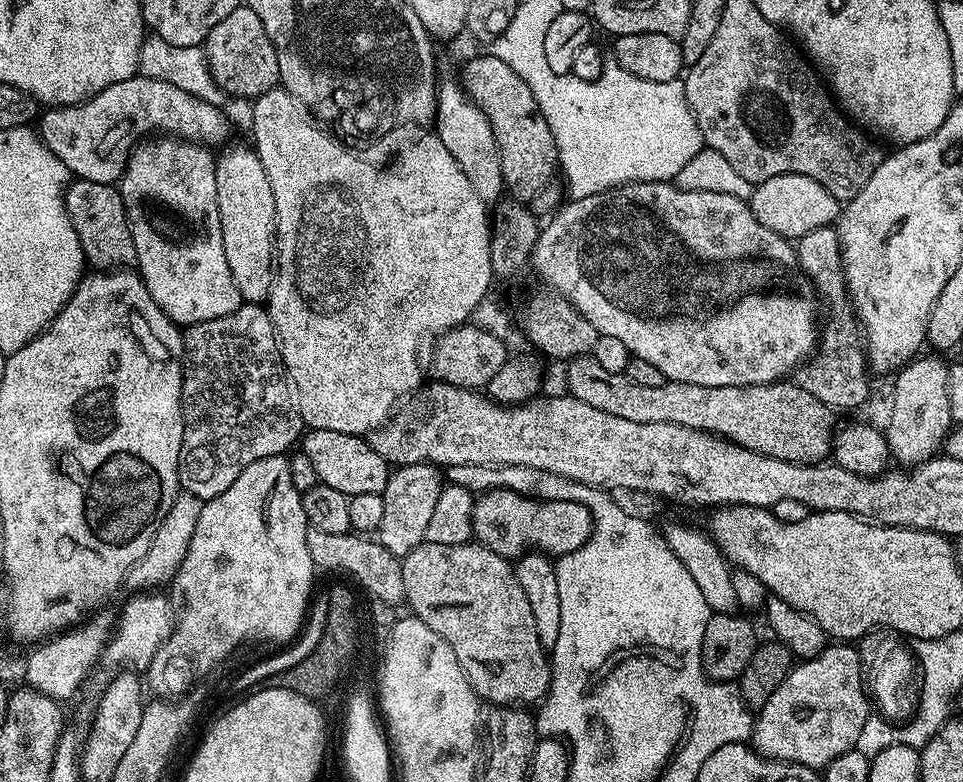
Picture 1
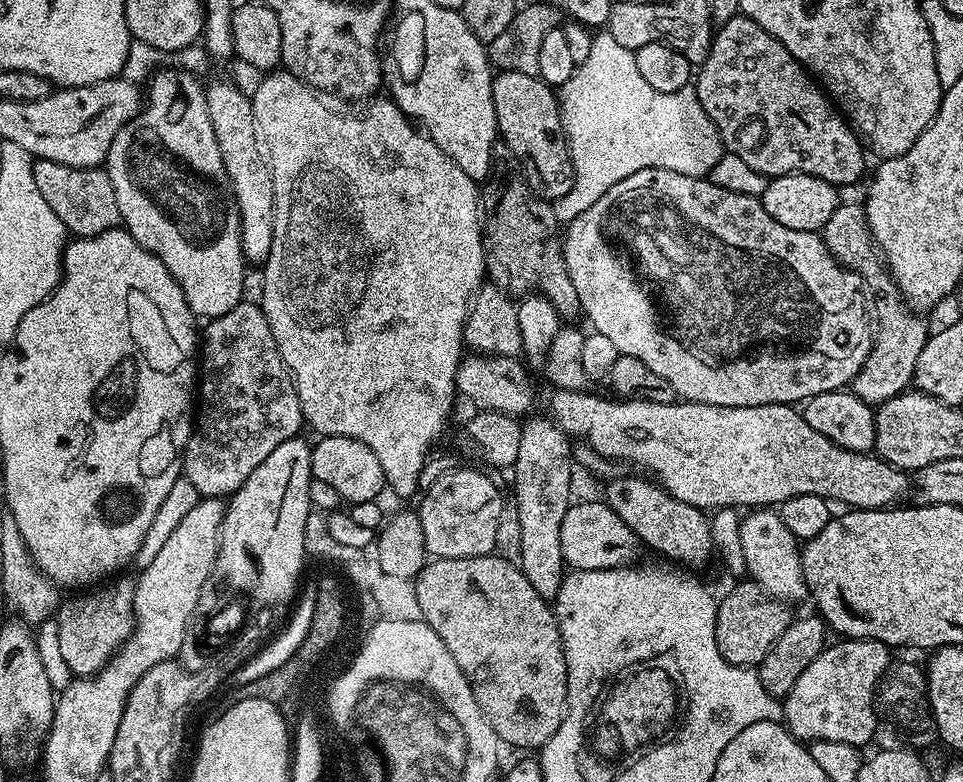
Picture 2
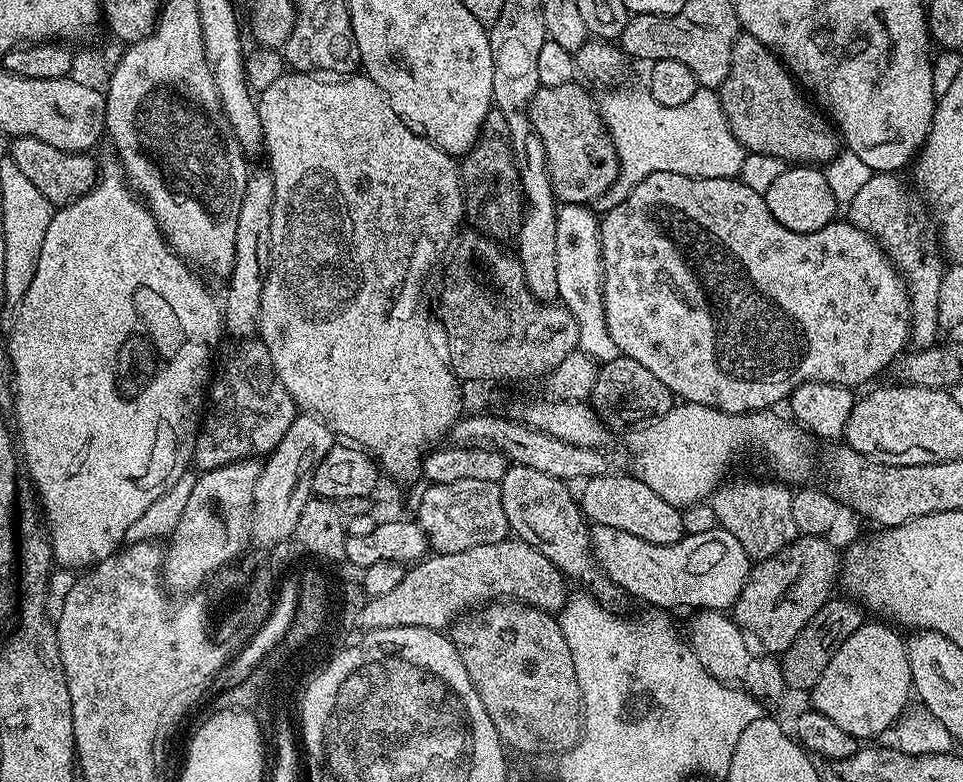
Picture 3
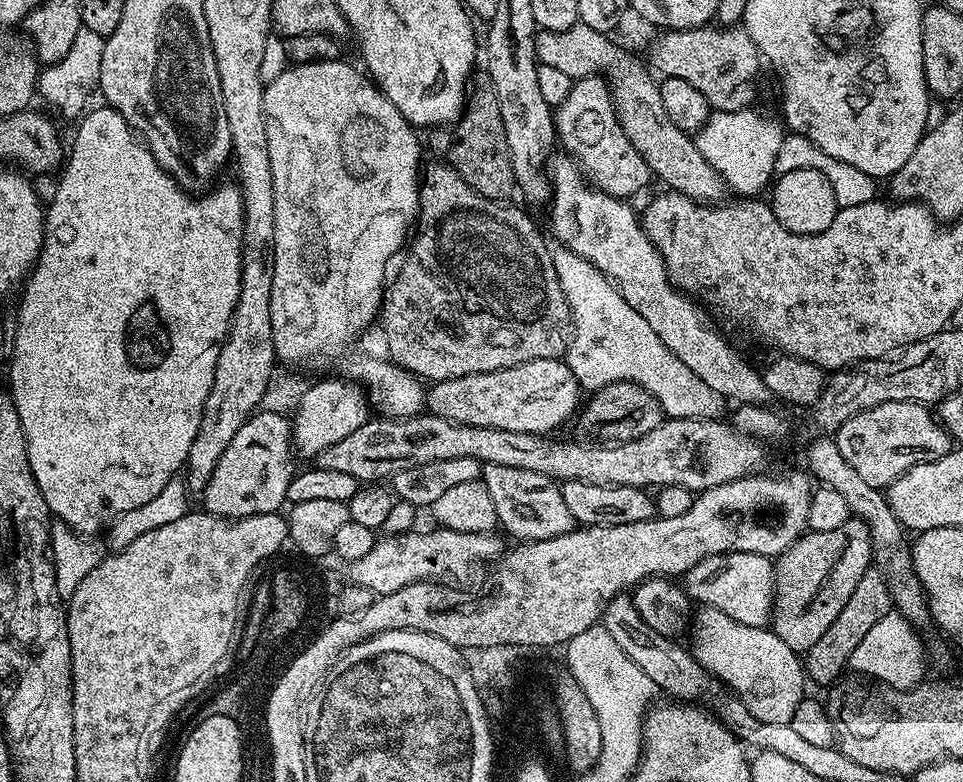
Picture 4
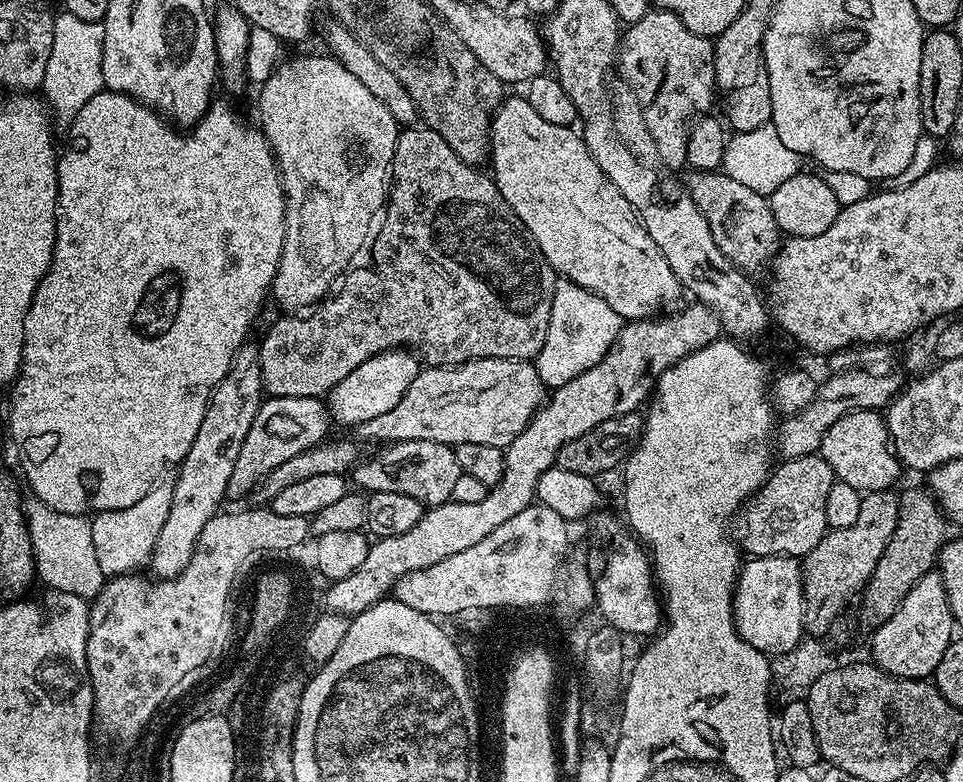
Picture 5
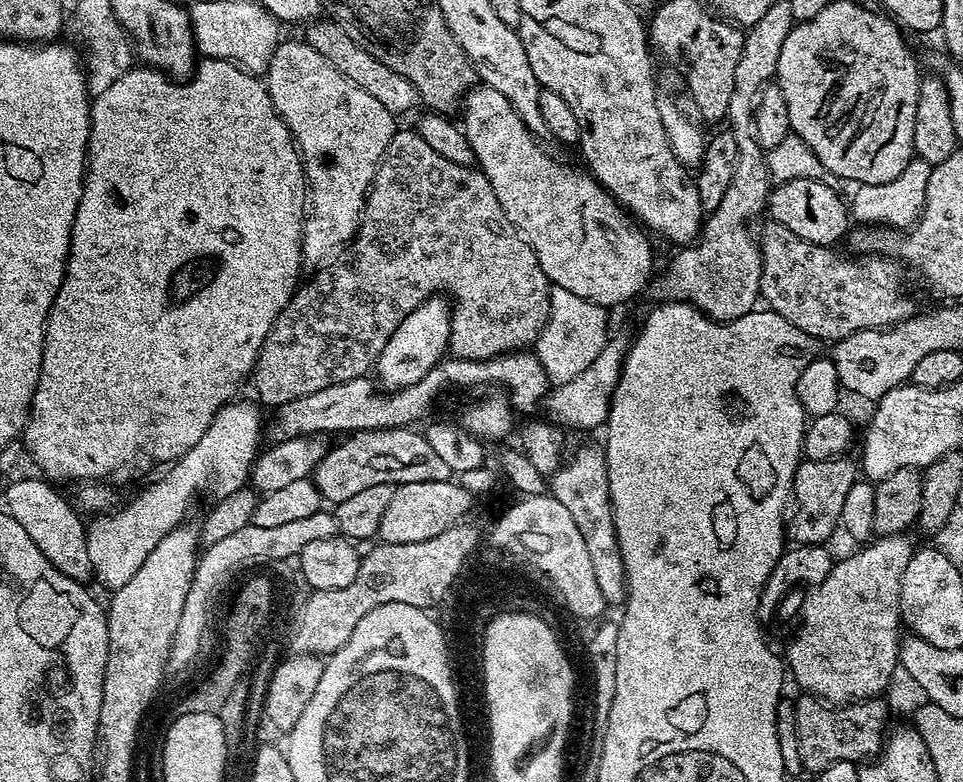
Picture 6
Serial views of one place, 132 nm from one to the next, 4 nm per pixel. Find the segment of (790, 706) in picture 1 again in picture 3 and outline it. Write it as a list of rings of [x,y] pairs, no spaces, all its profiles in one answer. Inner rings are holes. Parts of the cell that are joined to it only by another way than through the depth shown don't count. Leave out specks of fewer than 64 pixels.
[[[865,622],[858,630],[854,630],[854,634],[850,634],[850,638],[838,646],[834,658],[830,658],[826,670],[822,670],[822,678],[818,678],[816,685],[810,689],[811,707],[826,714],[826,718],[831,718],[840,729],[846,730],[846,734],[854,734],[857,742],[871,741],[868,740],[871,736],[880,736],[887,728],[889,731],[904,709],[909,707],[908,695],[911,697],[914,692],[905,637],[900,637],[896,633],[899,631],[887,623],[876,623],[880,624]]]

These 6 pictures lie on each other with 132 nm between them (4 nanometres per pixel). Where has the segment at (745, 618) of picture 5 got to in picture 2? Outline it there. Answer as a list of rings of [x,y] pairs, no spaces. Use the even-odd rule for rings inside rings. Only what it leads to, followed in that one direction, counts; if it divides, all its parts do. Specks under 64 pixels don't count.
[[[603,499],[584,500],[568,505],[562,522],[562,554],[564,563],[569,569],[585,572],[586,570],[606,570],[607,568],[623,568],[633,563],[632,555],[638,549],[635,534],[610,510]]]

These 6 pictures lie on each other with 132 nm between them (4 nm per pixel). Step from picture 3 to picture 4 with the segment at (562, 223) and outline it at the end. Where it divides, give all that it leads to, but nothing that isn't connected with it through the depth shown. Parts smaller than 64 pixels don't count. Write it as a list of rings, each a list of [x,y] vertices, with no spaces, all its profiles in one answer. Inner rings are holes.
[[[568,248],[553,251],[552,261],[559,285],[566,296],[572,332],[564,360],[581,387],[588,392],[616,381],[633,381],[660,404],[665,417],[685,420],[717,420],[725,414],[728,401],[706,387],[684,362],[647,325],[646,318],[621,296],[608,277]]]

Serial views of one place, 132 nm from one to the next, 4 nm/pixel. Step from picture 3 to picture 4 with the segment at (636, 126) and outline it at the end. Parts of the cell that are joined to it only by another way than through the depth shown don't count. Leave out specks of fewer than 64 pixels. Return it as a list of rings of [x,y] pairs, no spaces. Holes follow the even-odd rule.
[[[743,108],[740,112],[713,111],[694,136],[698,150],[702,150],[702,158],[718,170],[731,191],[733,188],[744,198],[759,195],[759,191],[771,183],[784,137],[783,127],[778,122],[777,125],[756,111],[754,108]]]

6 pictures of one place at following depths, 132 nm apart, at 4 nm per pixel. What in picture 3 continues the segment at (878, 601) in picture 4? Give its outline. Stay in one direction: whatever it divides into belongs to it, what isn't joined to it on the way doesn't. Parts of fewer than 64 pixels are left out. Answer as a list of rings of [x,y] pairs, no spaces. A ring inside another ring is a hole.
[[[848,598],[836,599],[826,601],[822,610],[818,610],[818,614],[814,614],[814,618],[804,627],[802,634],[798,634],[798,638],[794,638],[792,645],[779,657],[785,685],[791,691],[793,688],[796,692],[807,693],[814,687],[818,678],[822,678],[822,670],[826,670],[830,658],[834,658],[838,646],[842,646],[842,642],[846,642],[846,638],[850,638],[850,634],[866,622],[865,609],[859,603]]]

